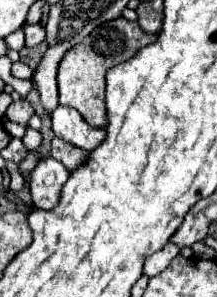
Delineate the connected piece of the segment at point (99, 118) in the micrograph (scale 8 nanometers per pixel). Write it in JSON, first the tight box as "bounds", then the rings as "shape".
{"bounds":[58,18,156,128],"shape":[[[116,18],[116,20],[110,20],[110,22],[94,28],[94,32],[90,32],[90,36],[86,36],[86,40],[82,40],[74,48],[70,48],[64,54],[64,58],[60,60],[60,72],[58,72],[60,104],[76,108],[90,126],[104,128],[108,124],[106,104],[104,104],[106,72],[112,66],[130,60],[140,48],[152,44],[154,40],[156,40],[154,34],[144,32],[136,22],[130,22],[124,18]]]}

